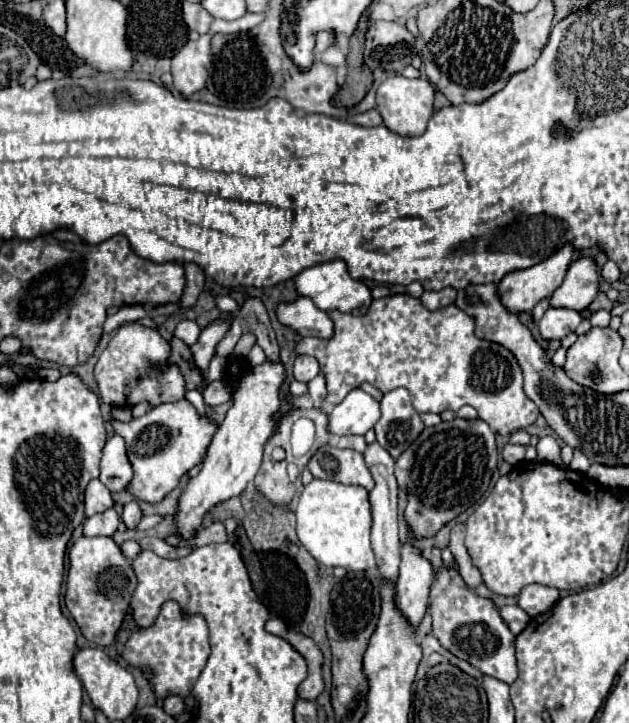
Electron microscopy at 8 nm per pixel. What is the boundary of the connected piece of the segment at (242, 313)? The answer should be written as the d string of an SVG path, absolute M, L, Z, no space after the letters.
M247 298L239 308L229 332L217 345L215 355L228 357L233 352L239 338L246 332L257 336L257 344L265 350L267 358L279 360L279 344L271 328L267 310L259 298Z

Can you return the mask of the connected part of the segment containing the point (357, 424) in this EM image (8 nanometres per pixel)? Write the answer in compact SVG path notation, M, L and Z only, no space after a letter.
M355 388L329 414L329 432L337 436L365 434L377 424L379 416L379 402L371 394Z

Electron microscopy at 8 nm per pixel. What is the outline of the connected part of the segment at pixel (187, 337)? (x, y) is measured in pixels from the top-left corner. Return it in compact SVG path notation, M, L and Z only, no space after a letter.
M183 320L183 322L179 322L177 328L175 328L175 336L177 336L179 340L183 340L187 346L193 346L193 342L197 342L199 334L201 334L201 328L199 328L197 322L193 322L193 320Z

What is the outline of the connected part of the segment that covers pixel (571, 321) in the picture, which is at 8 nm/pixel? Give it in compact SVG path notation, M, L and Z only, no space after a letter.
M549 308L539 320L539 332L545 340L563 340L581 324L581 314L569 308Z

